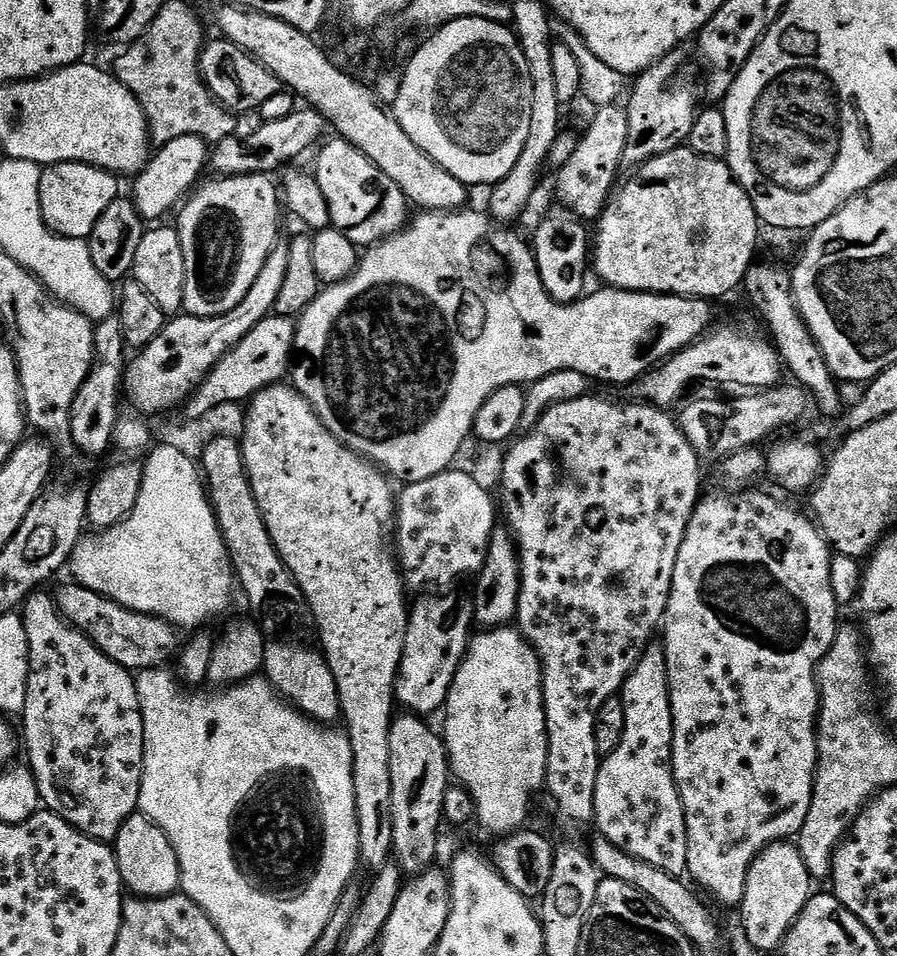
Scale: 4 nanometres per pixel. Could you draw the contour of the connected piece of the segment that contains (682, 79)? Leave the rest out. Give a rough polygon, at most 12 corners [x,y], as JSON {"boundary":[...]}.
{"boundary":[[677,50],[639,73],[623,167],[687,141],[702,92]]}

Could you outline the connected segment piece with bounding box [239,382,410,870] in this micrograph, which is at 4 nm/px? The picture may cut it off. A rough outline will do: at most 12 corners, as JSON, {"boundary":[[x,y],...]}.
{"boundary":[[287,383],[239,437],[352,751],[360,864],[392,856],[410,600],[393,481]]}

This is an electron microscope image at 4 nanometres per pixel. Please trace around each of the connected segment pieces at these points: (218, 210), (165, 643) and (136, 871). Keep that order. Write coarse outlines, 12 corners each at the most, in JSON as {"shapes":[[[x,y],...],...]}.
{"shapes":[[[267,175],[212,178],[179,209],[184,312],[246,298],[281,239]],[[75,582],[60,615],[129,670],[177,655],[177,629]],[[143,814],[114,841],[125,889],[157,900],[180,888],[170,838]]]}

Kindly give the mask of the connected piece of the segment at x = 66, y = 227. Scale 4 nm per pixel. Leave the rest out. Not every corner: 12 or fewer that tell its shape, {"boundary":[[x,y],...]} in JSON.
{"boundary":[[47,165],[40,209],[49,232],[87,240],[121,195],[113,173]]}

